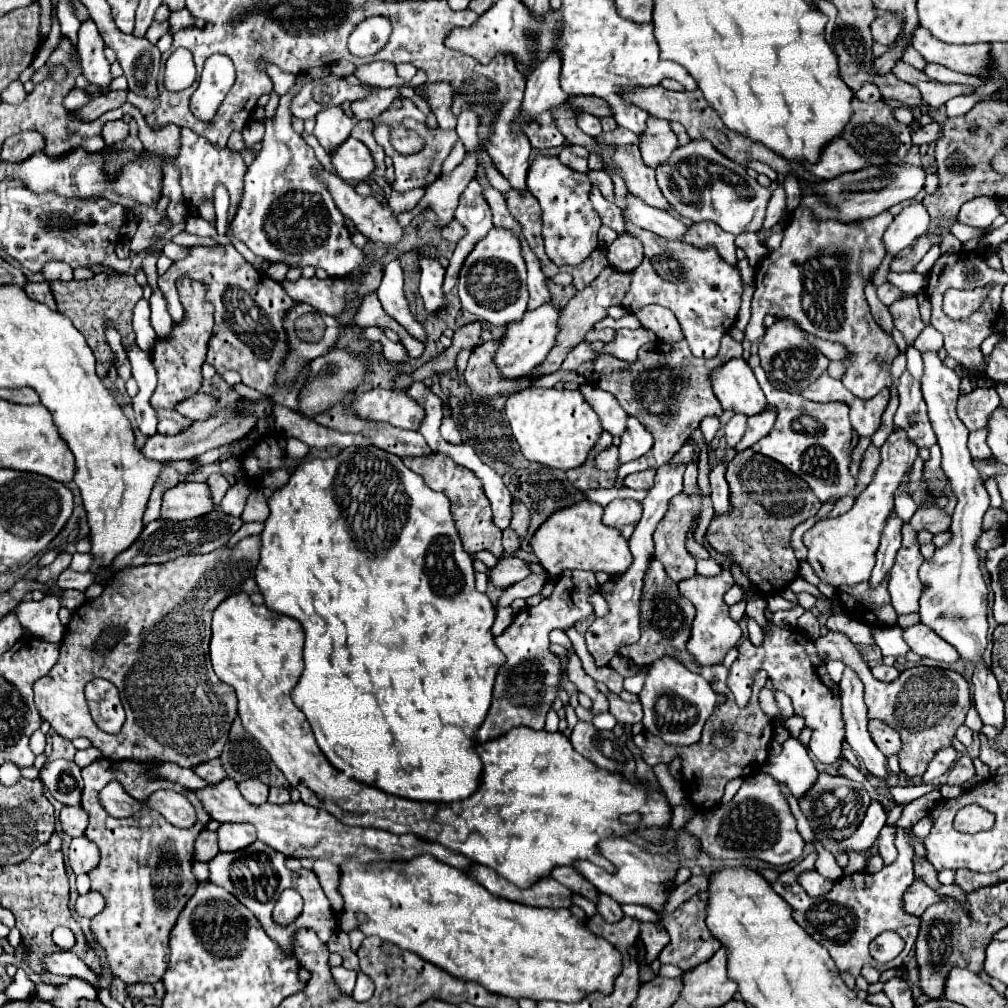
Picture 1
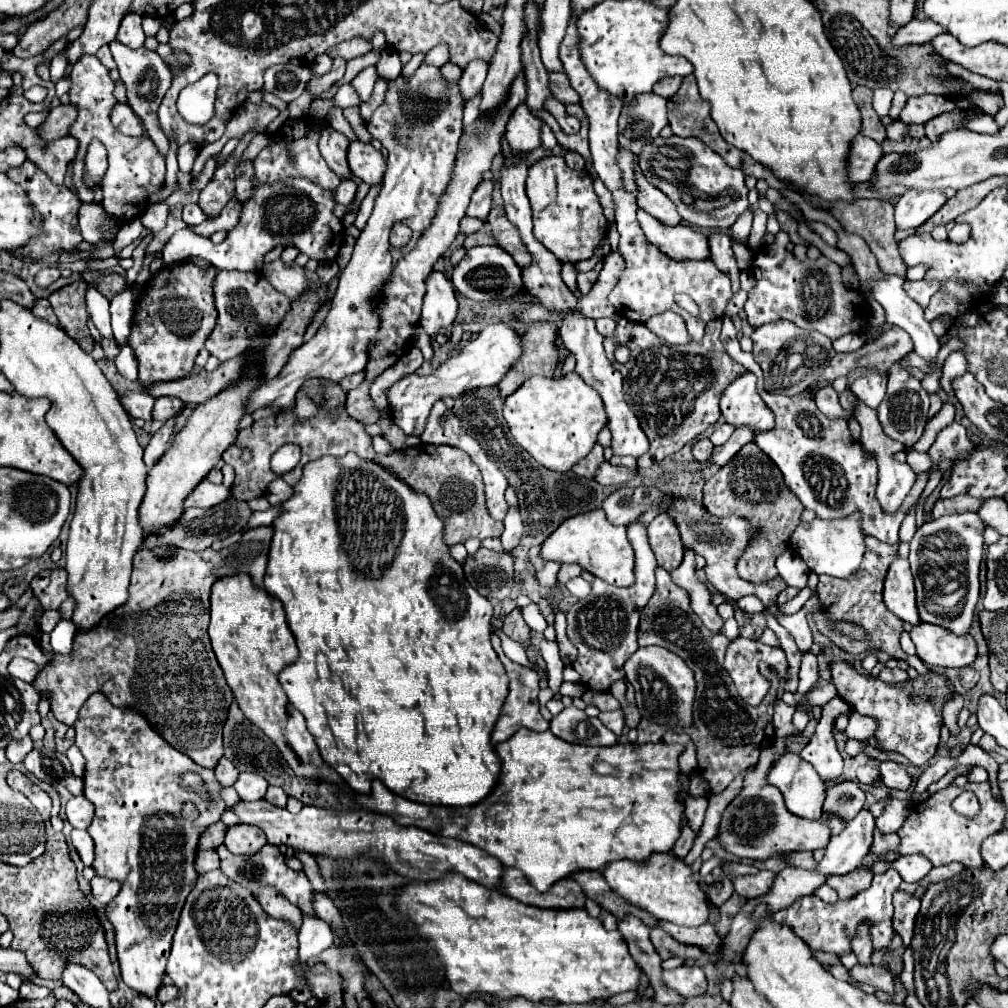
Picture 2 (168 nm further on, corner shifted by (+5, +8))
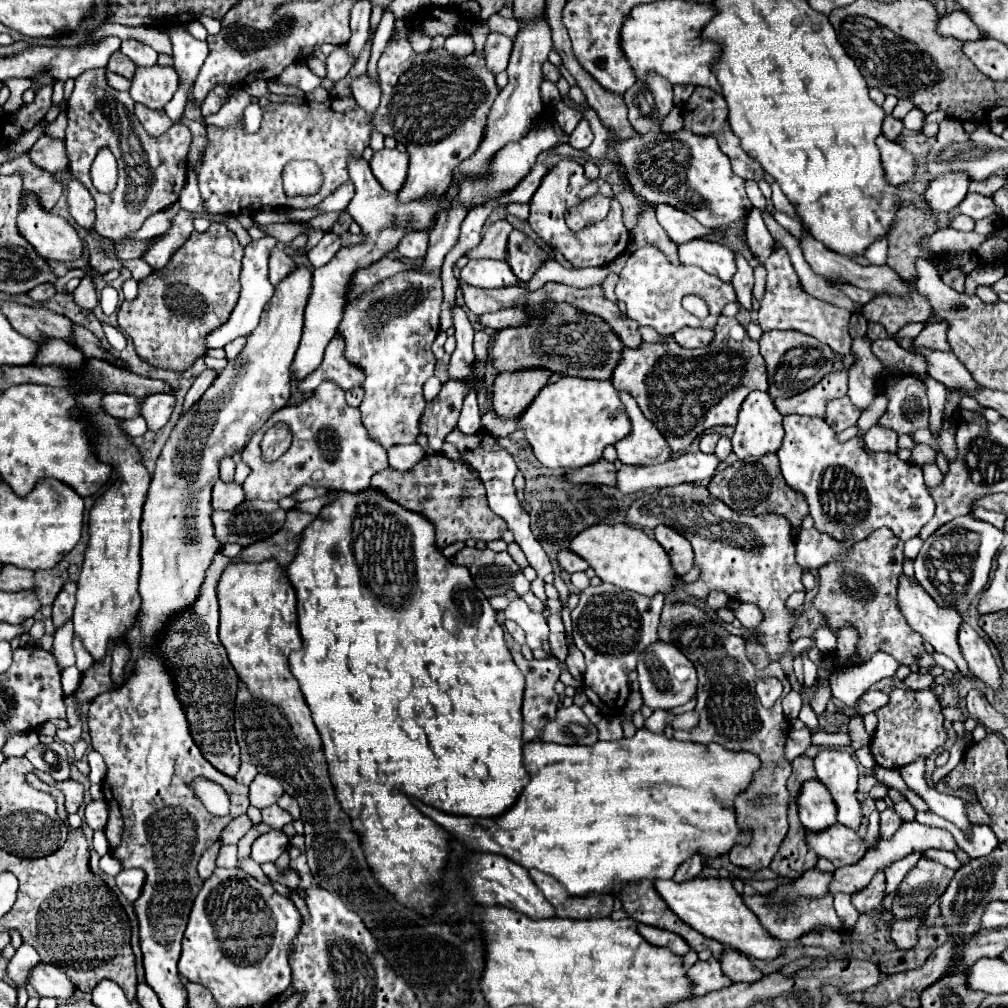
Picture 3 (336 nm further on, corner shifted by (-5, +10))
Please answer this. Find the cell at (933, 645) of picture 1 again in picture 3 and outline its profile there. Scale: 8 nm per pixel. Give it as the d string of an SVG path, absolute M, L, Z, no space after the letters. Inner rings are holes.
M968 624L960 626L958 640L960 640L960 650L964 652L964 658L968 660L970 672L998 694L1002 690L1002 678L1000 678L1000 668L990 652L990 646Z

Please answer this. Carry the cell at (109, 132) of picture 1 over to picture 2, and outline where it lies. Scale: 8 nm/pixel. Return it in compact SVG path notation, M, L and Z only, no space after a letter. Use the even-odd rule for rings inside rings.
M118 104L112 108L112 124L122 132L122 134L128 134L128 136L142 136L142 128L140 128L140 122L136 118L136 114L130 110L128 104Z

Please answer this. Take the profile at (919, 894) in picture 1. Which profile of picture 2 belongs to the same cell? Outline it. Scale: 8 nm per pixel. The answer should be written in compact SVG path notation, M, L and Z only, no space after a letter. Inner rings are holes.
M896 890L892 902L894 902L894 930L902 936L904 946L908 946L910 938L912 938L914 918L920 910L920 898L916 898L910 892Z

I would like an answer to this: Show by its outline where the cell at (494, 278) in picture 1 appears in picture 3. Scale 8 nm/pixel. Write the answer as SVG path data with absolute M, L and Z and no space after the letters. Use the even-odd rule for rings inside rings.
M470 260L462 268L460 278L476 288L502 288L518 284L504 260Z

